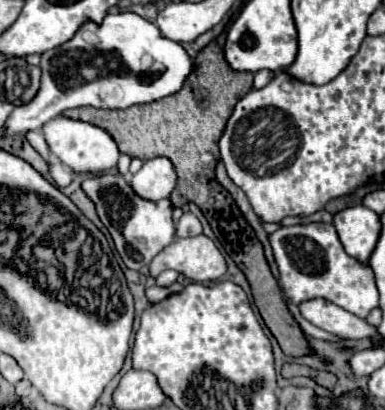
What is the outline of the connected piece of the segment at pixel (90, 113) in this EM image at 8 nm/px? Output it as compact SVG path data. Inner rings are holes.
M218 36L212 40L206 48L202 48L194 56L194 72L184 80L184 86L180 92L166 96L162 100L150 102L150 104L138 104L126 110L98 110L98 108L72 108L66 110L64 116L72 120L82 120L90 122L94 126L100 126L106 130L118 144L118 150L122 154L128 154L130 158L140 158L140 160L152 160L156 156L166 156L178 174L180 180L180 194L184 196L184 202L194 202L206 218L210 218L210 226L216 234L216 238L222 242L224 250L232 256L232 260L240 266L240 270L246 274L250 286L252 286L252 296L254 302L278 340L280 348L288 356L302 356L308 352L308 344L304 340L304 334L298 326L298 322L292 318L292 314L286 308L284 296L278 288L278 282L274 280L268 262L264 258L262 244L256 240L254 230L250 224L244 220L242 212L230 198L230 194L216 184L214 178L214 166L208 166L202 162L204 152L218 154L218 144L216 140L220 138L220 132L224 130L224 124L228 116L232 114L232 108L236 106L236 100L244 96L252 88L252 74L250 72L236 72L230 70L224 54L222 54L222 40L224 36Z

